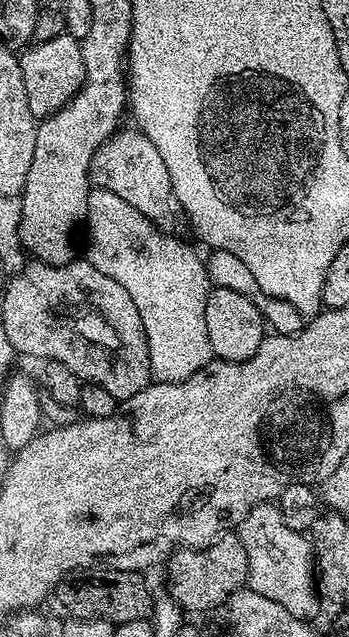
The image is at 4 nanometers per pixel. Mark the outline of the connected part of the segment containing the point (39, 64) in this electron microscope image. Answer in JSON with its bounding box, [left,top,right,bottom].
[19,34,83,118]

